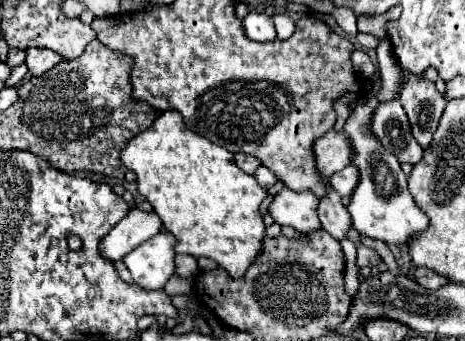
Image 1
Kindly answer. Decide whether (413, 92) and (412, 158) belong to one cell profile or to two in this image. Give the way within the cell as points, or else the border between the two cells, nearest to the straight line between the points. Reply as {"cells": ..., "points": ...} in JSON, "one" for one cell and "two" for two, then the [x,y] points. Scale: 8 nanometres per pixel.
{"cells":"two","points":[[399,99],[407,113],[413,136],[419,143],[419,146],[424,149]]}

